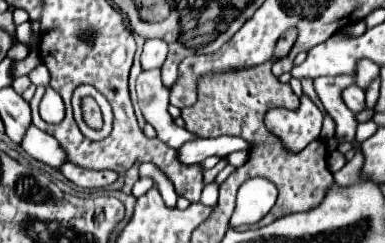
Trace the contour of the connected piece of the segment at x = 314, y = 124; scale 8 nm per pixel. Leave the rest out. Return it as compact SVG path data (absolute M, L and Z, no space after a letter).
M303 95L301 105L297 111L284 111L284 108L274 108L269 110L264 123L273 131L287 149L291 151L301 151L305 149L311 141L319 139L321 135L321 125L323 125L323 113Z

